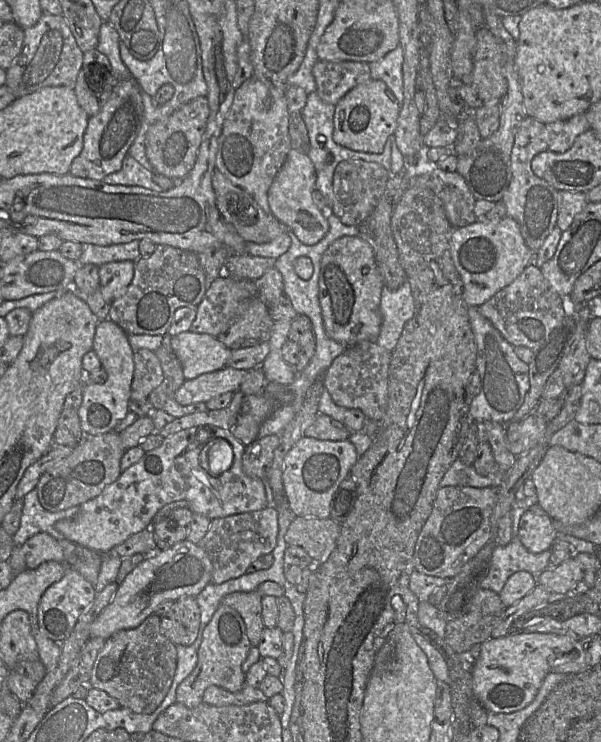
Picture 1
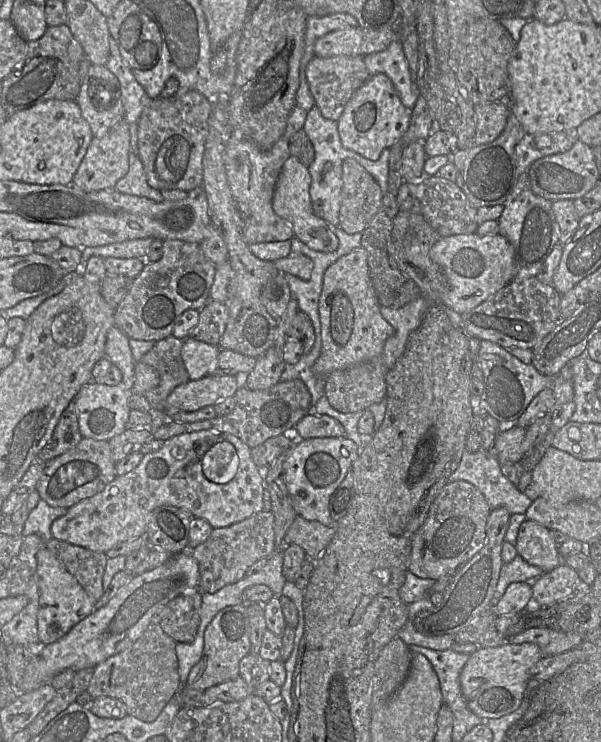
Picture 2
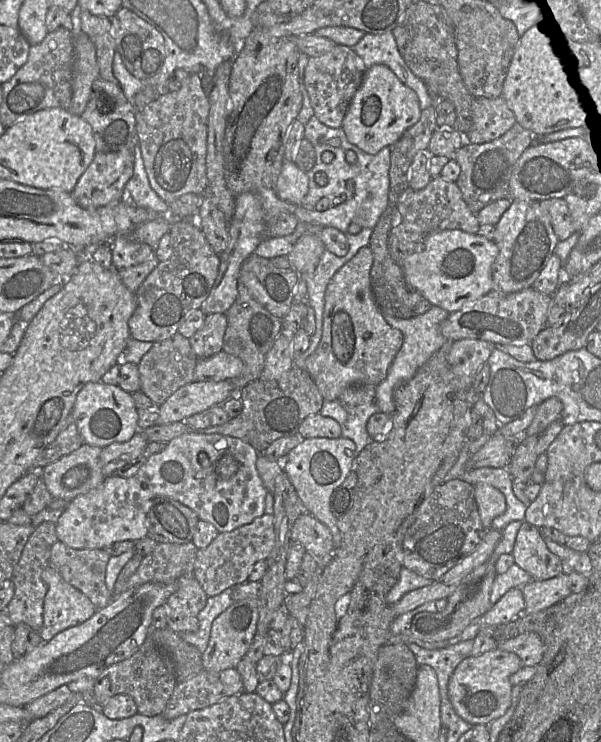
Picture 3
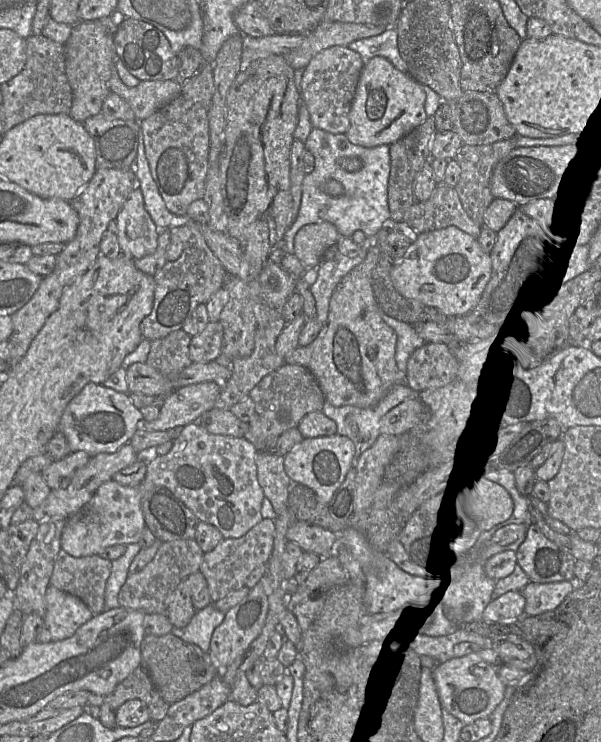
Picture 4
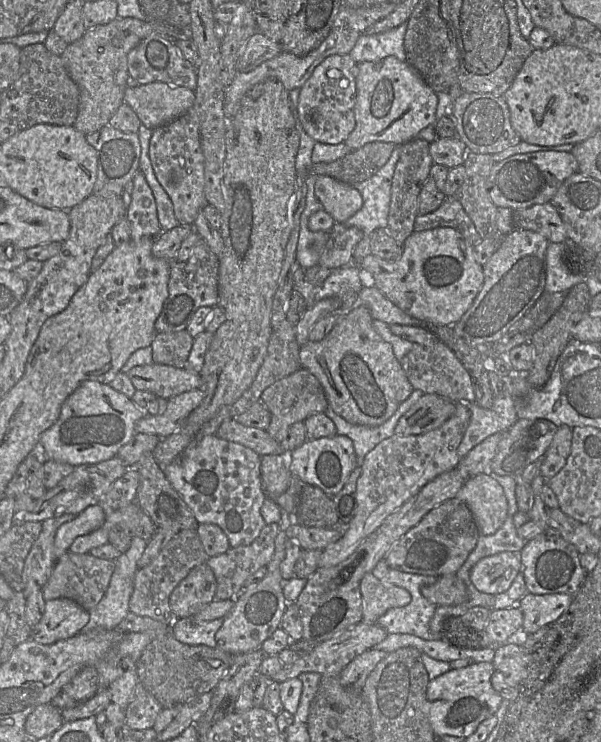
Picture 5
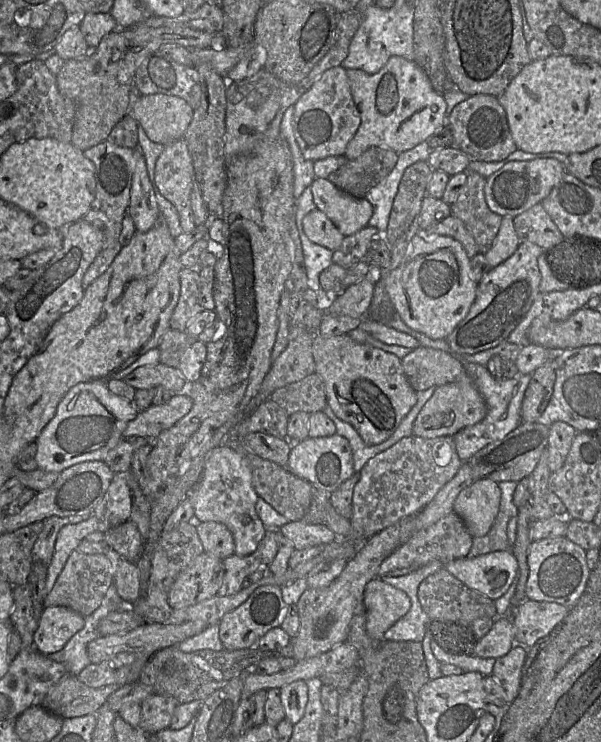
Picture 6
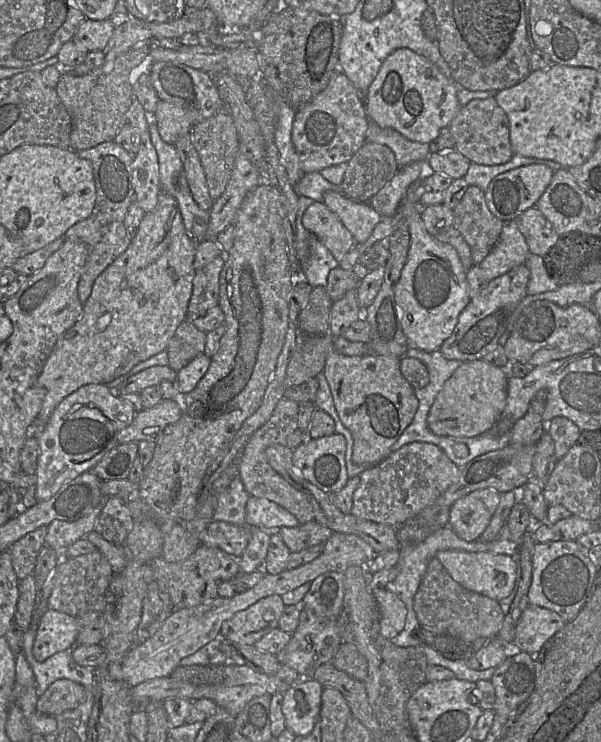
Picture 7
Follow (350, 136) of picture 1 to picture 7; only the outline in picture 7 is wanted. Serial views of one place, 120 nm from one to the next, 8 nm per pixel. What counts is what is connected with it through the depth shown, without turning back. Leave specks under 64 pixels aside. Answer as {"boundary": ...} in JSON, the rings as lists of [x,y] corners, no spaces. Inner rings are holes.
{"boundary":[[[399,48],[382,63],[363,102],[369,120],[379,127],[394,129],[411,141],[430,143],[462,107],[457,97],[459,88],[429,59],[409,48]]]}

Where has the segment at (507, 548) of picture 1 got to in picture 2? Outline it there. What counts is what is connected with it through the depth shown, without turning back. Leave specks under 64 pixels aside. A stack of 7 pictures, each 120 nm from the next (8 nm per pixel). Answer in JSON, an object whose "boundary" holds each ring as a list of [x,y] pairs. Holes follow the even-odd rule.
{"boundary":[[[518,554],[511,562],[504,563],[500,569],[494,602],[501,598],[509,584],[527,582],[532,585],[543,573],[545,572],[540,567],[529,564]]]}

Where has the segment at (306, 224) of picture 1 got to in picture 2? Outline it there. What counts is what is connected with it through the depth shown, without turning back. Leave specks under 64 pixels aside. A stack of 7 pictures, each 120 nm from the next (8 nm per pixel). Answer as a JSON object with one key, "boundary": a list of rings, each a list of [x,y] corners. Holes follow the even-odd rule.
{"boundary":[[[291,155],[284,163],[276,183],[272,201],[273,210],[290,223],[294,236],[297,236],[308,247],[320,252],[333,252],[340,245],[336,226],[315,214],[310,198],[310,184],[311,175],[308,167],[296,156]]]}

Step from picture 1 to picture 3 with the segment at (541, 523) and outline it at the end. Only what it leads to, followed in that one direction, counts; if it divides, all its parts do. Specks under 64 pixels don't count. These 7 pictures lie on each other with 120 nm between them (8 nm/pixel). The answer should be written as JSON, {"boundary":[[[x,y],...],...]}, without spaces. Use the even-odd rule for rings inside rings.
{"boundary":[[[523,521],[512,552],[515,564],[530,573],[533,579],[545,580],[565,572],[564,562],[547,546],[536,526]]]}

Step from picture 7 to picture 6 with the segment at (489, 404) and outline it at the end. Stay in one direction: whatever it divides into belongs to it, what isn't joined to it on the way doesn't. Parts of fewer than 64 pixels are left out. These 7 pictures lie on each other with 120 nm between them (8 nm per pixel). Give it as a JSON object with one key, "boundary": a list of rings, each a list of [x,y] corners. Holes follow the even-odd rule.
{"boundary":[[[467,375],[457,382],[437,387],[413,423],[413,435],[423,438],[453,436],[461,429],[482,421],[487,414],[484,398]]]}

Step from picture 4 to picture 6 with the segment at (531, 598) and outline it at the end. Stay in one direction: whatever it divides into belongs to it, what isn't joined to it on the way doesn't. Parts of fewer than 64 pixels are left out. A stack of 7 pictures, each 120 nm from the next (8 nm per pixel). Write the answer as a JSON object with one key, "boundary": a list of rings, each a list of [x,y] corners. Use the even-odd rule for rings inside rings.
{"boundary":[[[525,599],[517,605],[513,615],[516,644],[533,646],[564,619],[568,611],[559,603]]]}

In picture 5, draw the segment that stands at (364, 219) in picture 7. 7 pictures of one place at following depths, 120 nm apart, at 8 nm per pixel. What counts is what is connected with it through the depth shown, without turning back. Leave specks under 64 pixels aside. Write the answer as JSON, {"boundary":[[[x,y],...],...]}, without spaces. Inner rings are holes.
{"boundary":[[[318,175],[315,196],[336,223],[345,223],[363,206],[362,194],[353,186],[328,175]]]}

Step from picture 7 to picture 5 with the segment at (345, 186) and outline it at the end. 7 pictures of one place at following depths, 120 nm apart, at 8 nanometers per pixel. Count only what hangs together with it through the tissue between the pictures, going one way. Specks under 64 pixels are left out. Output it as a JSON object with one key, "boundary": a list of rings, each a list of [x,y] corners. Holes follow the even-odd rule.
{"boundary":[[[368,143],[331,163],[313,163],[309,174],[328,175],[354,187],[354,184],[371,178],[382,168],[395,148],[392,143]]]}

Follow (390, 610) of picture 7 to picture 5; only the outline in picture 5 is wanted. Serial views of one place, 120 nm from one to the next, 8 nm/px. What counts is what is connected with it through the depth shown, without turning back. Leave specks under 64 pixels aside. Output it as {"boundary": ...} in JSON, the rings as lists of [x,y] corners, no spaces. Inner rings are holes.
{"boundary":[[[372,572],[366,573],[360,581],[362,611],[365,623],[377,623],[389,609],[403,607],[411,601],[410,593],[391,583],[383,583]]]}

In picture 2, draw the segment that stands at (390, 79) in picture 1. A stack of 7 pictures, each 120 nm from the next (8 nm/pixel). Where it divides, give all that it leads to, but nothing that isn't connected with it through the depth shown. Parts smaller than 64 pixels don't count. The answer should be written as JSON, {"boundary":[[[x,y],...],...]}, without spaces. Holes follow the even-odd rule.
{"boundary":[[[395,39],[385,50],[365,55],[363,59],[370,75],[384,73],[390,77],[403,105],[413,110],[420,92],[412,79],[400,40]]]}

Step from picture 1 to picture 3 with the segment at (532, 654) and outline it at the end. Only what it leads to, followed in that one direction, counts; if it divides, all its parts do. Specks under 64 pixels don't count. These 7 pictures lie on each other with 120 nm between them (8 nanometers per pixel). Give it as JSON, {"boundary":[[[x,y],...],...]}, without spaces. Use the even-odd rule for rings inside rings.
{"boundary":[[[499,649],[463,659],[449,680],[449,698],[455,712],[472,725],[489,724],[506,713],[511,705],[512,683],[510,676],[523,666],[513,652]]]}

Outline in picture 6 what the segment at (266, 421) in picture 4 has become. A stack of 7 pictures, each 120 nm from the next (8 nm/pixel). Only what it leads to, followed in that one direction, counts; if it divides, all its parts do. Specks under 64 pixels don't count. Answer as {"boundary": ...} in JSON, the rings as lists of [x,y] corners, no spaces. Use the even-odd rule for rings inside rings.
{"boundary":[[[316,372],[276,389],[269,399],[282,407],[289,416],[295,412],[319,412],[327,405],[324,382]]]}

